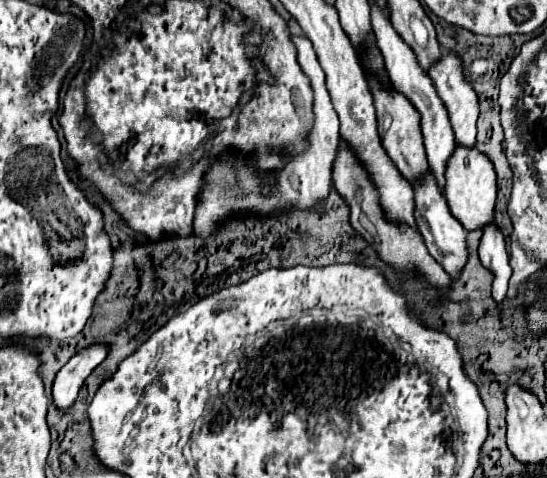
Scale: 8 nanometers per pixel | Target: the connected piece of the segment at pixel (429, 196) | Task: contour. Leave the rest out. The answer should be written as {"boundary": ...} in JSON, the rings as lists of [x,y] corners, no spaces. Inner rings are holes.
{"boundary":[[[426,171],[426,177],[422,177],[422,185],[414,185],[414,217],[418,217],[418,231],[424,237],[424,245],[428,247],[428,253],[454,279],[462,271],[468,259],[466,231],[462,229],[462,225],[458,225],[458,219],[450,213],[450,207],[446,205],[446,197],[438,189],[438,183],[434,181],[434,173],[430,171]]]}

